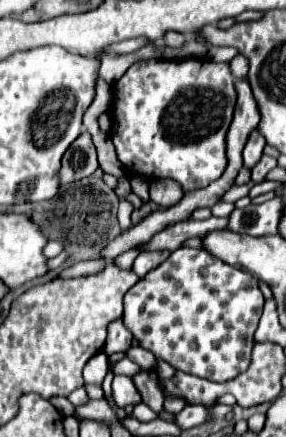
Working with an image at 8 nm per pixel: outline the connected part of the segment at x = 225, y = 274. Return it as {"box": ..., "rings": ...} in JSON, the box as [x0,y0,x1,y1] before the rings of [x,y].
{"box":[122,246,264,382],"rings":[[[182,246],[128,290],[124,296],[122,320],[140,342],[140,346],[146,346],[146,350],[150,350],[156,358],[172,364],[176,370],[214,382],[226,382],[242,374],[250,364],[254,330],[262,316],[262,308],[264,296],[254,276],[222,262],[218,256],[212,256],[204,248]]]}

